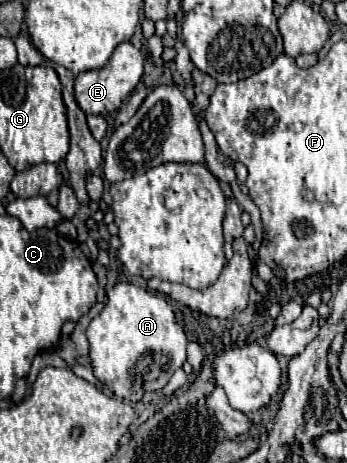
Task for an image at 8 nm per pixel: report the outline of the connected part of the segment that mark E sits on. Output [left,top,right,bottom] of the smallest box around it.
[75,42,143,114]

